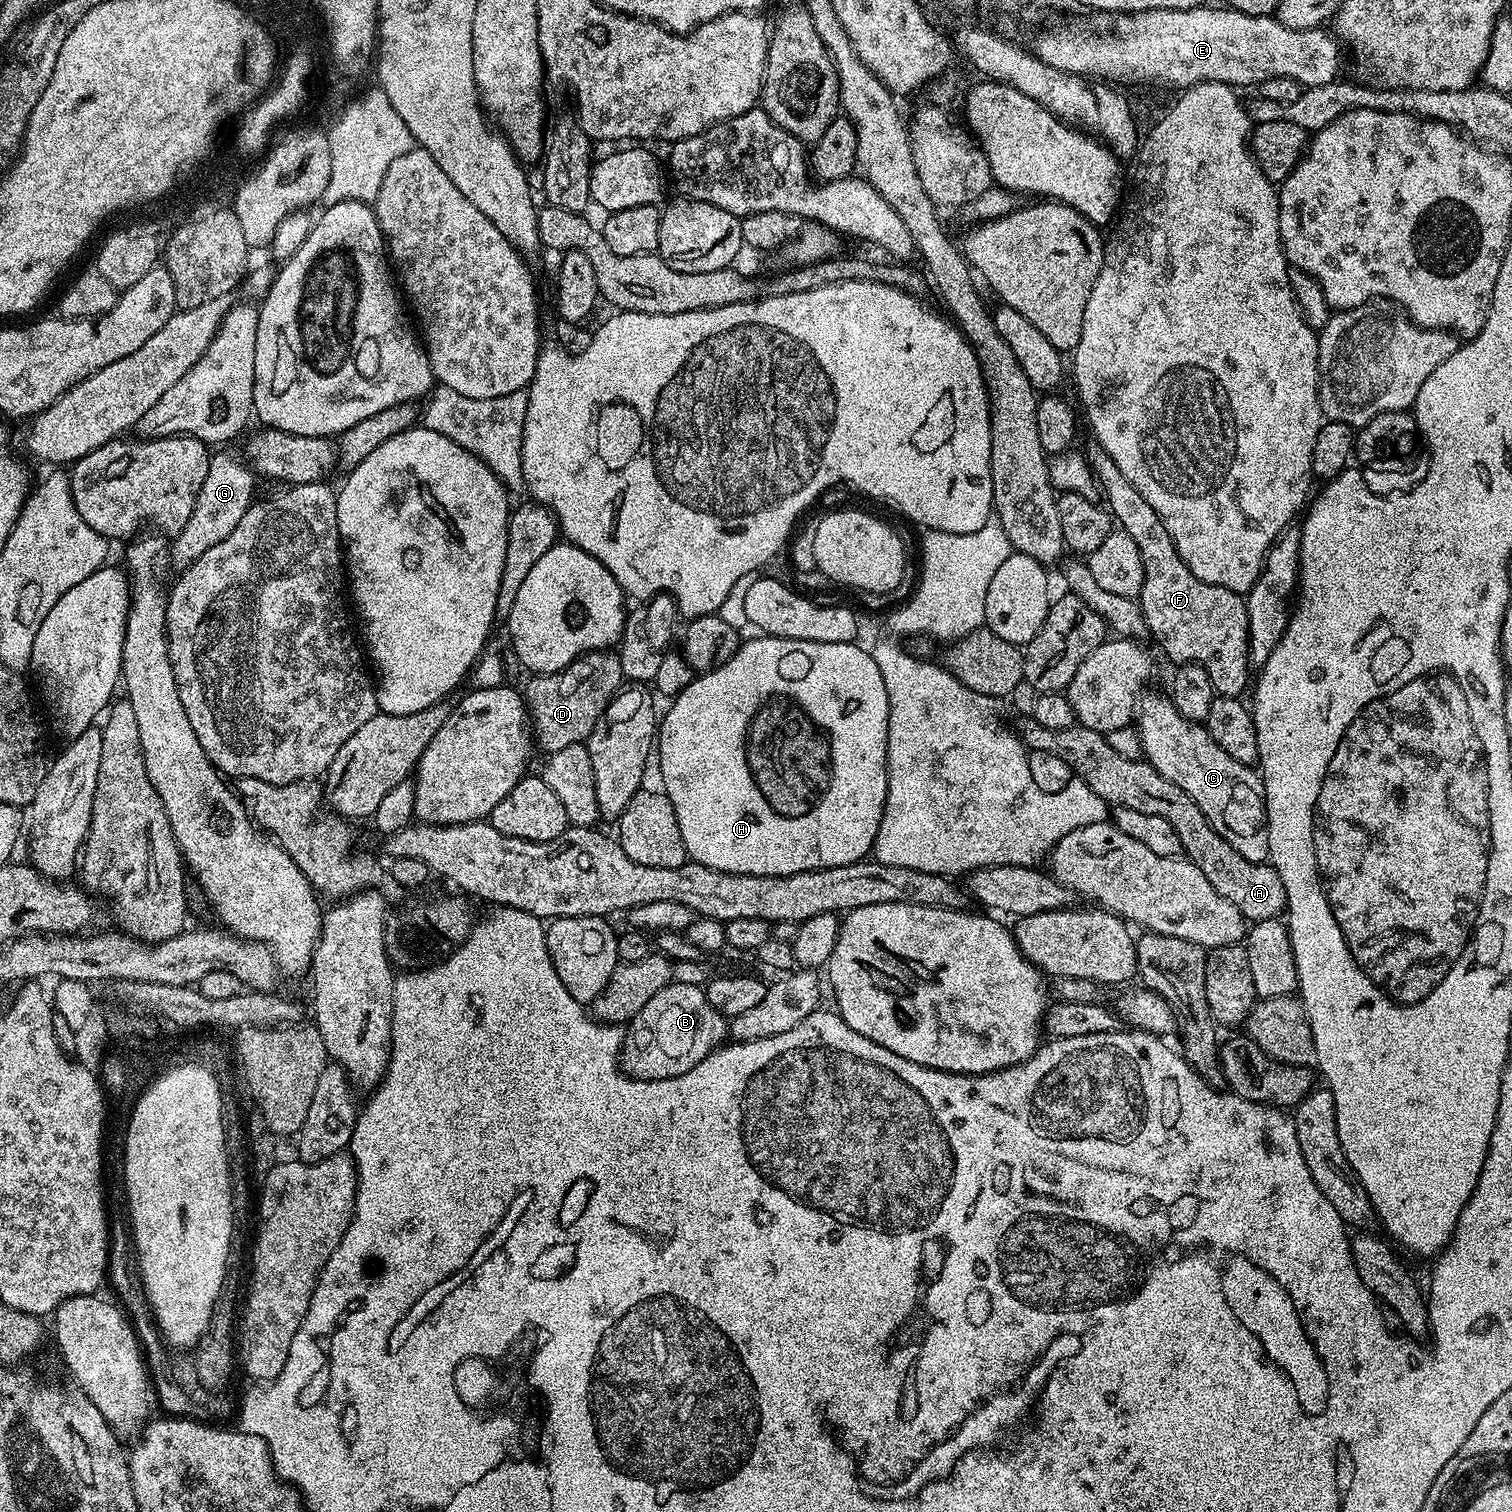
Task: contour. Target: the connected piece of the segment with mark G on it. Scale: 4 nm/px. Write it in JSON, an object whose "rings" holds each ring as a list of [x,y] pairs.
{"rings":[[[224,450],[215,451],[209,459],[206,478],[202,481],[202,490],[198,490],[189,521],[186,526],[182,526],[179,534],[171,537],[170,564],[173,569],[188,568],[198,558],[202,558],[210,546],[218,546],[218,542],[222,542],[222,538],[226,538],[226,534],[230,534],[230,530],[242,522],[242,514],[246,514],[246,510],[254,503],[257,473],[245,461],[244,465],[238,457],[220,451]]]}

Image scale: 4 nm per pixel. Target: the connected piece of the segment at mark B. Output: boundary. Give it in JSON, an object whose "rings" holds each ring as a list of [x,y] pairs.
{"rings":[[[673,982],[658,990],[627,1025],[622,1036],[622,1068],[637,1080],[669,1080],[694,1070],[729,1036],[729,1017],[710,1006],[703,987]]]}

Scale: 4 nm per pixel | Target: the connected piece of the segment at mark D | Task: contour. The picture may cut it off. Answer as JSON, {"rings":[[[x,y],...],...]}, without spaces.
{"rings":[[[612,650],[587,652],[562,670],[541,672],[530,679],[522,695],[535,743],[546,754],[561,752],[566,746],[585,741],[596,725],[597,718],[625,683],[622,662]]]}

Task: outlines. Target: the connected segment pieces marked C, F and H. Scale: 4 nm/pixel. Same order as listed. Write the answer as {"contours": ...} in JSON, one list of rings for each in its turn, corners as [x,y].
{"contours":[[[[1145,695],[1138,704],[1134,724],[1138,729],[1140,750],[1162,778],[1174,782],[1202,810],[1210,826],[1255,864],[1268,860],[1268,815],[1264,805],[1264,782],[1255,767],[1232,758],[1208,733],[1207,727],[1183,716],[1167,695]]],[[[1095,442],[1089,444],[1086,456],[1091,463],[1094,479],[1102,489],[1102,496],[1104,492],[1105,501],[1103,500],[1103,503],[1112,513],[1113,521],[1126,534],[1130,534],[1130,538],[1134,538],[1134,542],[1138,546],[1138,554],[1142,554],[1144,581],[1138,603],[1151,639],[1154,638],[1160,643],[1161,650],[1176,663],[1176,666],[1193,664],[1204,668],[1208,672],[1213,689],[1236,690],[1232,688],[1244,687],[1247,689],[1250,684],[1250,676],[1248,680],[1250,661],[1248,659],[1248,606],[1245,597],[1241,593],[1231,592],[1222,586],[1214,586],[1199,580],[1184,565],[1184,559],[1172,545],[1170,534],[1164,529],[1163,522],[1150,506],[1150,502],[1146,502],[1146,498],[1139,496],[1130,482],[1126,482],[1122,470],[1118,470],[1118,466],[1114,466],[1114,458],[1110,458],[1110,454],[1106,454],[1106,450],[1101,444]]],[[[781,636],[755,637],[757,640],[745,639],[740,648],[729,660],[715,665],[711,670],[697,675],[692,683],[687,684],[671,701],[668,713],[663,713],[658,724],[658,756],[660,752],[660,776],[664,779],[662,791],[670,798],[674,806],[674,814],[678,818],[678,830],[682,830],[682,842],[688,851],[688,860],[713,868],[719,872],[734,874],[750,874],[751,876],[789,876],[799,872],[812,872],[816,868],[833,868],[843,864],[853,864],[865,859],[873,851],[878,834],[878,826],[884,817],[886,792],[888,790],[888,699],[886,698],[886,682],[882,682],[882,670],[878,670],[878,662],[874,662],[871,651],[859,648],[859,643],[843,644],[842,642],[810,642],[809,640],[787,640]]]]}

